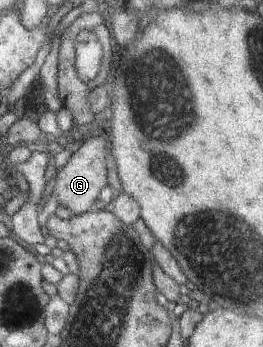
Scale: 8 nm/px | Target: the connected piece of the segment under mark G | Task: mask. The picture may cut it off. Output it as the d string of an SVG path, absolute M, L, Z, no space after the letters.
M102 136L94 137L86 141L74 152L67 165L60 169L54 182L48 191L54 190L58 195L59 202L70 208L76 215L91 213L95 210L95 204L100 200L100 192L108 183L108 139Z

